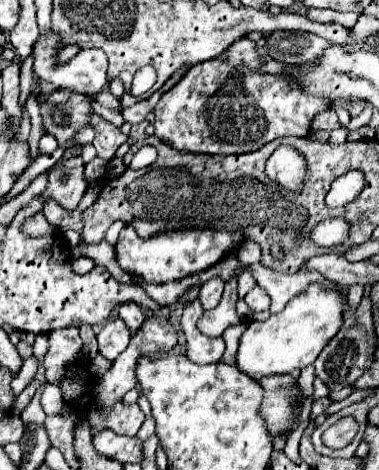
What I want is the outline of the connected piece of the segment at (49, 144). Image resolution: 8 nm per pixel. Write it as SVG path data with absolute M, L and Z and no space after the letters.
M44 133L44 135L42 135L42 139L40 139L40 153L42 153L42 155L48 155L48 153L56 151L56 147L58 147L56 137L54 137L54 135Z

